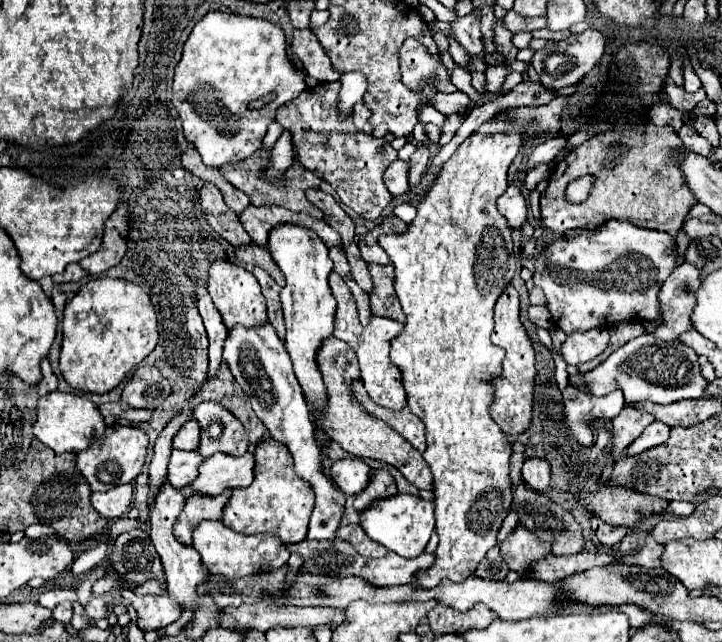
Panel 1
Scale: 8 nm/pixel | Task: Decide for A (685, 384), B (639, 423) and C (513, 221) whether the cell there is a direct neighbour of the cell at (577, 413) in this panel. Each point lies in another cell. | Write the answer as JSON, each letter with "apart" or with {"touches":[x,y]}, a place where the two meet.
{"A":{"touches":[599,396]},"B":{"touches":[617,413]},"C":"apart"}

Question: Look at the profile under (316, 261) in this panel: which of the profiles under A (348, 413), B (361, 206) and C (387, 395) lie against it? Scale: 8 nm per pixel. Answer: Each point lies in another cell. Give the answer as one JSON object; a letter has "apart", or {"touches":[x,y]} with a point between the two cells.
{"A":{"touches":[322,378]},"B":"apart","C":{"touches":[336,301]}}

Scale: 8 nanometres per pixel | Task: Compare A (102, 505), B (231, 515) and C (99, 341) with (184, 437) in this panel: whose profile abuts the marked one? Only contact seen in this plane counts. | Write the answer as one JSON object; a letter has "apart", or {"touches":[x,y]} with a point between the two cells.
{"A":"apart","B":"apart","C":"apart"}

